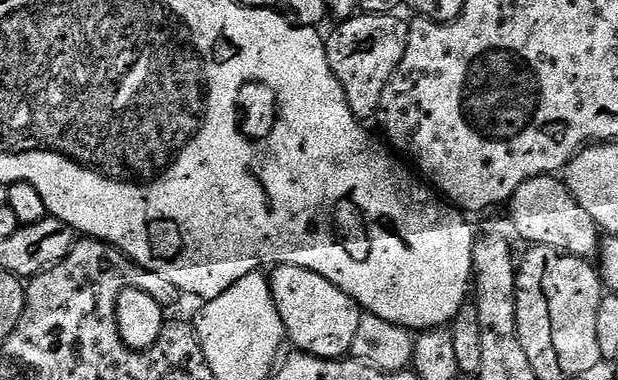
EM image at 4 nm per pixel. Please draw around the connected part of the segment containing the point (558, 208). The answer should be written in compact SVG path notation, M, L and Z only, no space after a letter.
M538 175L521 189L509 201L511 207L511 223L515 231L527 242L527 245L551 247L562 251L564 255L572 255L578 259L594 260L601 242L599 226L577 205L573 193L567 188L566 182L555 175Z

